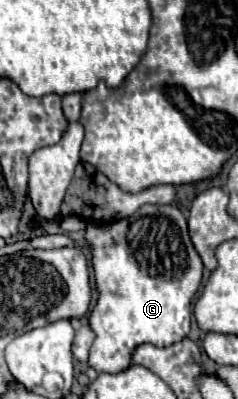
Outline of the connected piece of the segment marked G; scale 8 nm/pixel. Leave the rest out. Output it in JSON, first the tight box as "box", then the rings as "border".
{"box":[86,206,202,372],"border":[[[142,206],[134,216],[114,222],[108,230],[88,226],[86,238],[94,252],[94,278],[98,286],[98,302],[90,314],[90,326],[96,340],[90,348],[88,364],[96,372],[124,372],[132,366],[134,348],[152,344],[158,348],[172,346],[190,332],[190,304],[202,282],[202,260],[190,242],[184,214],[176,206]]]}

